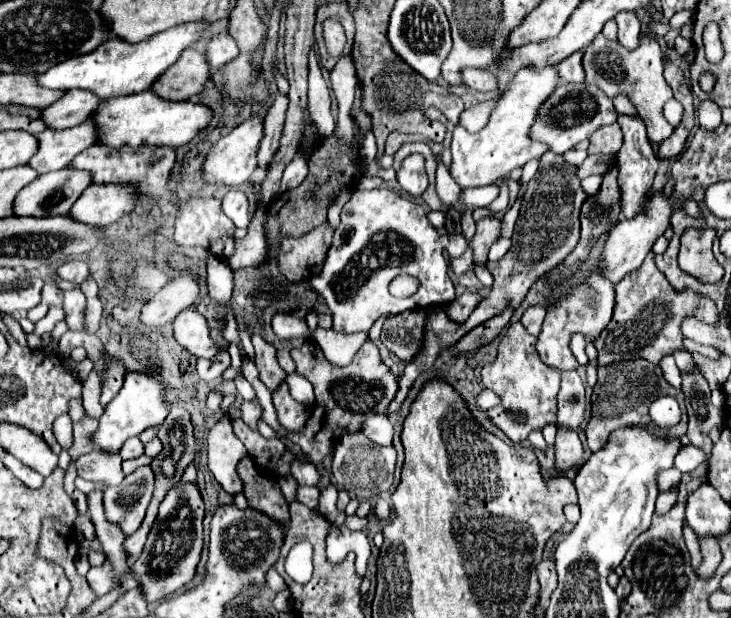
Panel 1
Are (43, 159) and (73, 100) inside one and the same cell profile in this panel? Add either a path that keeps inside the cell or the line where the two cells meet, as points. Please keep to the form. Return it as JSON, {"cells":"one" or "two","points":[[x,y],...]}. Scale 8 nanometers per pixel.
{"cells":"two","points":[[47,128],[52,131],[61,131],[70,127],[76,127],[76,125],[80,125],[84,121],[90,121]]}

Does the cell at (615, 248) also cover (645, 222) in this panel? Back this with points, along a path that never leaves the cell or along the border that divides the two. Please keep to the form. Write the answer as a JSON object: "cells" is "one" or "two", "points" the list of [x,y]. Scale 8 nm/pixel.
{"cells":"one","points":[[634,240]]}

